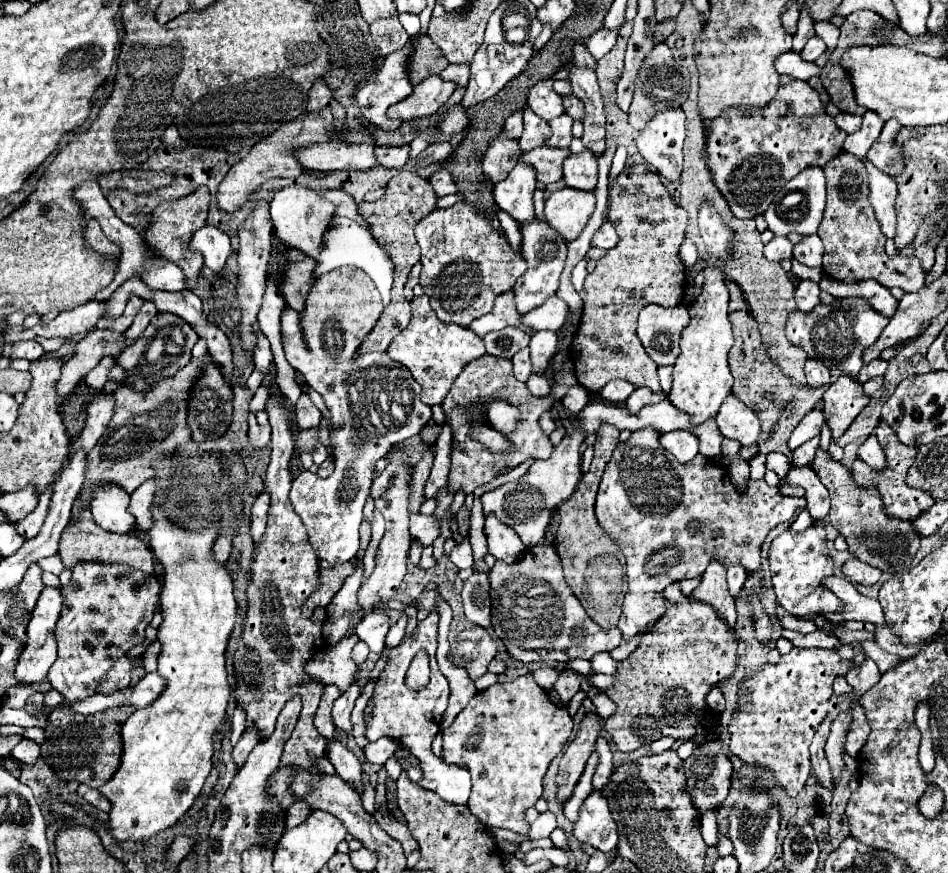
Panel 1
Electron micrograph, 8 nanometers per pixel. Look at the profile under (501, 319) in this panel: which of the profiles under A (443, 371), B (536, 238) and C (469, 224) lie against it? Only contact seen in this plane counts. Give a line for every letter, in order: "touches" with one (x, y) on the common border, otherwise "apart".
A: touches (475, 332)
B: touches (515, 302)
C: touches (491, 307)

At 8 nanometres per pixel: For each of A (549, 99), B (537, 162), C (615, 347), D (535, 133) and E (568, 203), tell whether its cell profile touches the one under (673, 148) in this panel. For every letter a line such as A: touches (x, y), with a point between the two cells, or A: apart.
A: apart
B: apart
C: touches (654, 170)
D: apart
E: apart

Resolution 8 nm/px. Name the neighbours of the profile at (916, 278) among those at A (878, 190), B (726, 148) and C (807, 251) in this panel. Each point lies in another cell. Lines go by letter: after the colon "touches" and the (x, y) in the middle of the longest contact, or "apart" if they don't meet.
A: touches (870, 202)
B: touches (832, 158)
C: touches (823, 248)

